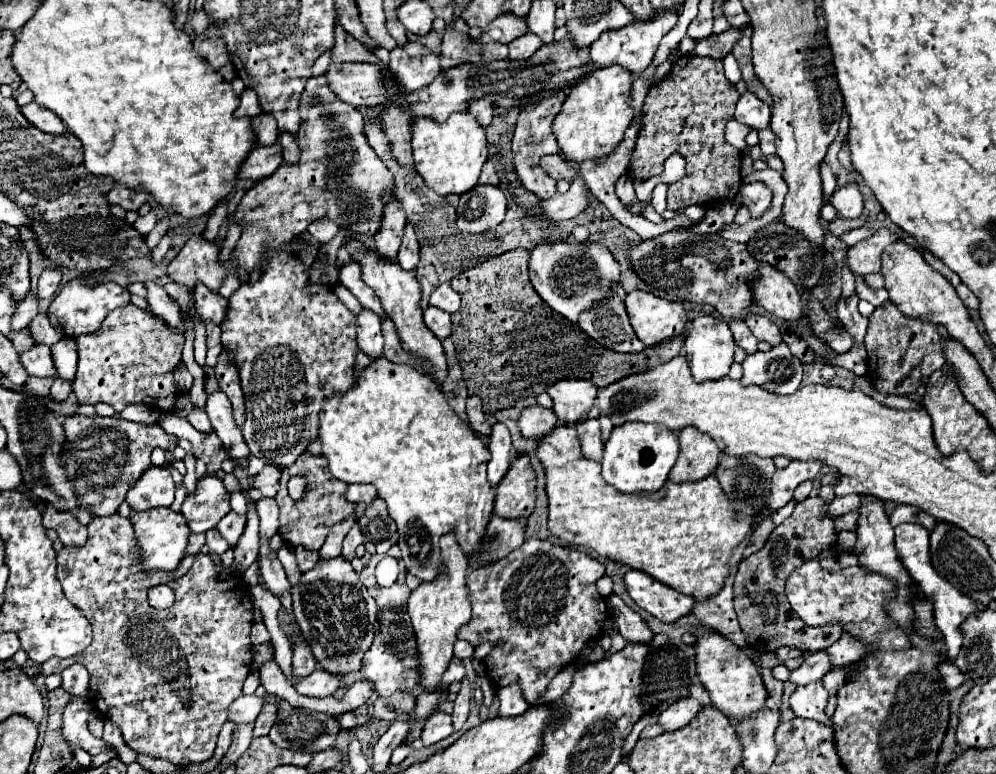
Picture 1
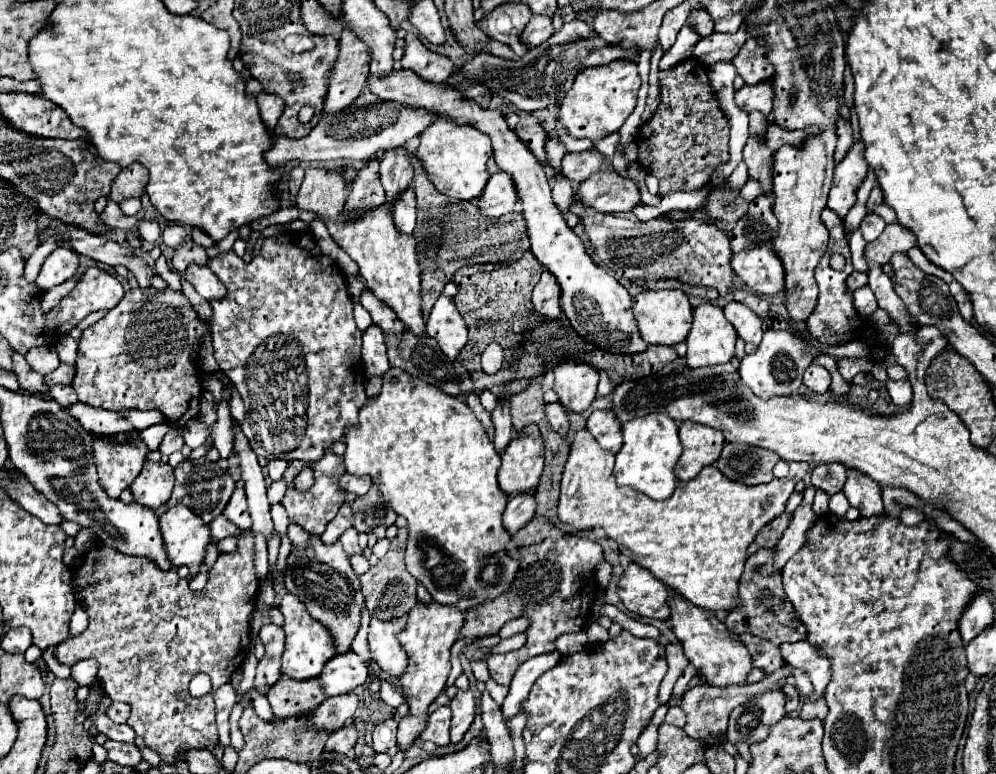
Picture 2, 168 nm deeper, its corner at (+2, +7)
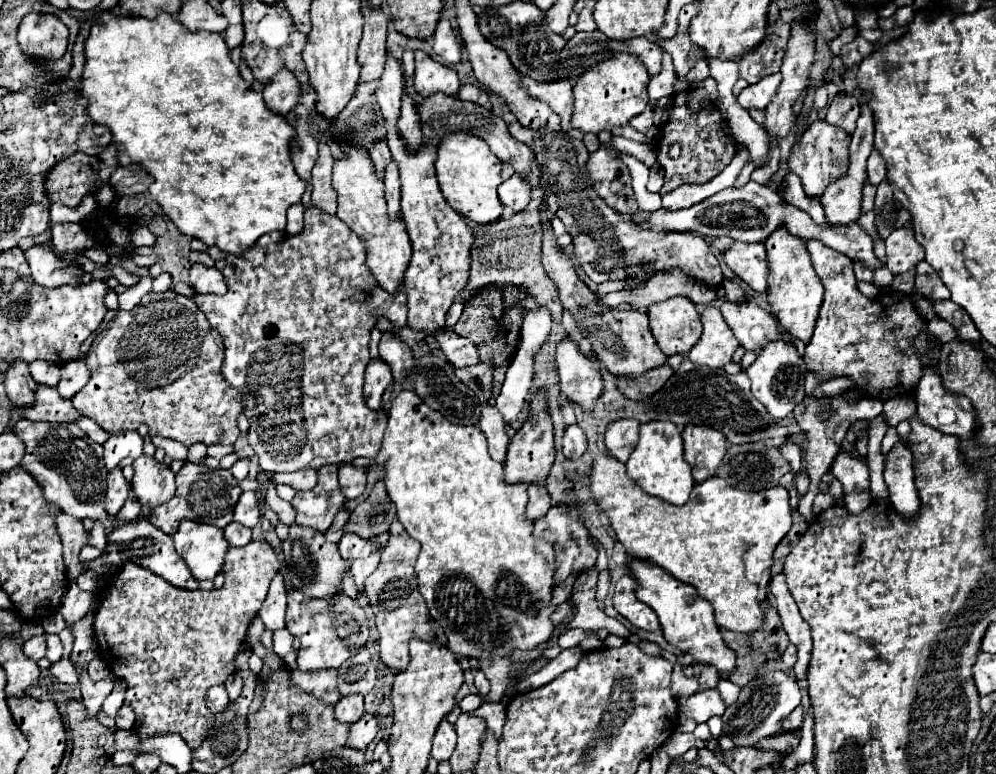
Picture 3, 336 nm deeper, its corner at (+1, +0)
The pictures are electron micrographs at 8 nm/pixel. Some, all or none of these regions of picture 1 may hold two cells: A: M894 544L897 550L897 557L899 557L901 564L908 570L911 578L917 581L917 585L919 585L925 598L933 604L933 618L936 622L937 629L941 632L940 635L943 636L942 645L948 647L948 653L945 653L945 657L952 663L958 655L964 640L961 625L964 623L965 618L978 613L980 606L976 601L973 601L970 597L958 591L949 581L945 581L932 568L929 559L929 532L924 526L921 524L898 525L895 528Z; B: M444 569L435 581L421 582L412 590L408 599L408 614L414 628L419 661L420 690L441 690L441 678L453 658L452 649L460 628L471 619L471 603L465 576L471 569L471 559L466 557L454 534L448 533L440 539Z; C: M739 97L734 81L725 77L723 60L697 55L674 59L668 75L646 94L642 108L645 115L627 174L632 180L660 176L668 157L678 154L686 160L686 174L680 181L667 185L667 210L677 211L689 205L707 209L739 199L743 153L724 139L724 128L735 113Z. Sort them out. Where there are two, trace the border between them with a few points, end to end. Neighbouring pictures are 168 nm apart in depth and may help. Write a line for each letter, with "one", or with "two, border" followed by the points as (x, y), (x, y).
A: one
B: one
C: one

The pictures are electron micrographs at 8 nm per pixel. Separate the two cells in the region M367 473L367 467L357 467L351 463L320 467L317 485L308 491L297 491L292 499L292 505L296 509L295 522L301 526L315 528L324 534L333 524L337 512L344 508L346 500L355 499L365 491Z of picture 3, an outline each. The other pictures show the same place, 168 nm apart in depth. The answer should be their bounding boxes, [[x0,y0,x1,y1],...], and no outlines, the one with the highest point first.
[[338,463,367,500],[292,464,346,533]]

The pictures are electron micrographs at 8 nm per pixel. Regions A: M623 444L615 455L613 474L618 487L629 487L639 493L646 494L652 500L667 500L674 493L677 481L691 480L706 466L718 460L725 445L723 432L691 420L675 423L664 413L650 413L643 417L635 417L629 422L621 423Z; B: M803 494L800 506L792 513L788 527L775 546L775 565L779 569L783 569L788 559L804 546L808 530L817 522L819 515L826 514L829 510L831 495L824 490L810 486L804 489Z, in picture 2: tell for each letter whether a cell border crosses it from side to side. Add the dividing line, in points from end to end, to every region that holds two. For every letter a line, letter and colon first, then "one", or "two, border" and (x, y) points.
A: two, border (678, 424), (678, 436), (682, 450), (673, 468), (673, 474), (677, 480)
B: two, border (815, 489), (811, 509), (818, 515)

